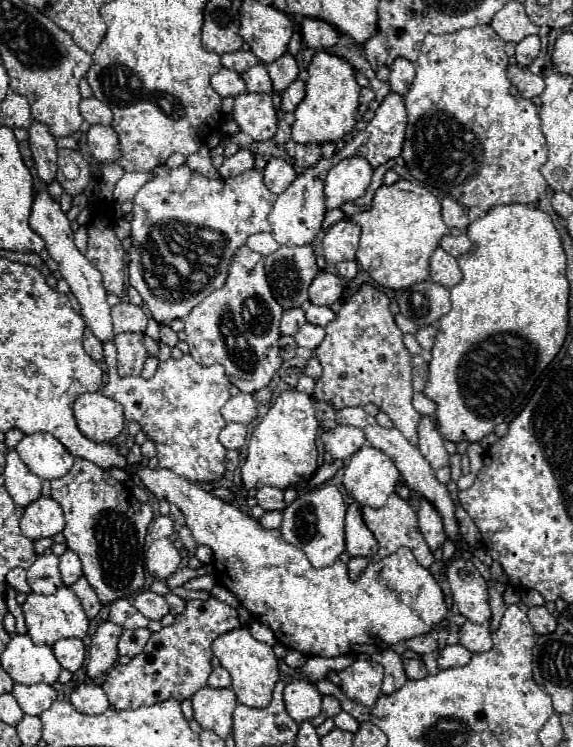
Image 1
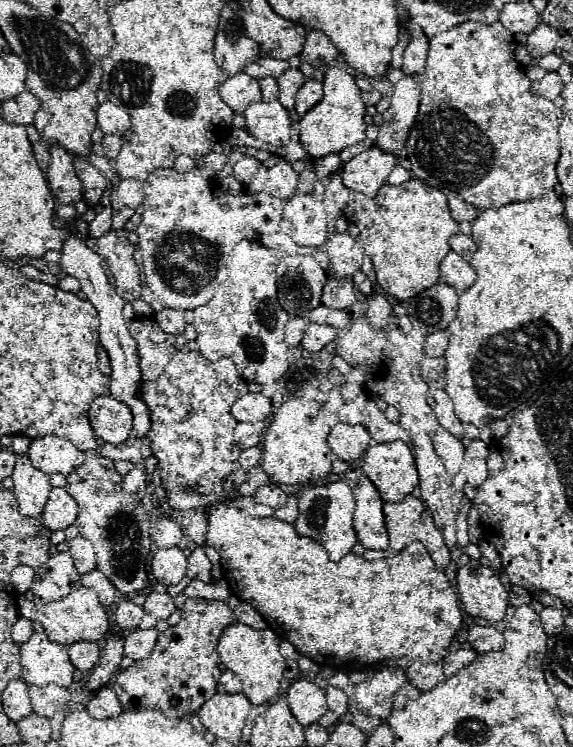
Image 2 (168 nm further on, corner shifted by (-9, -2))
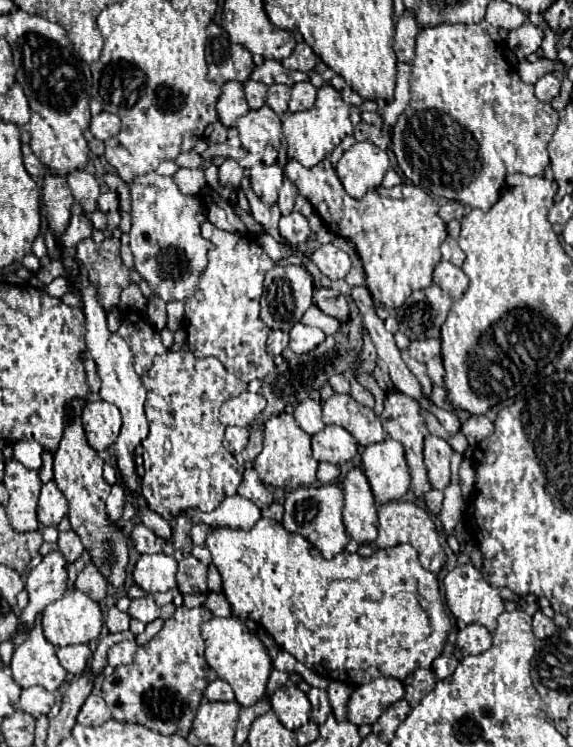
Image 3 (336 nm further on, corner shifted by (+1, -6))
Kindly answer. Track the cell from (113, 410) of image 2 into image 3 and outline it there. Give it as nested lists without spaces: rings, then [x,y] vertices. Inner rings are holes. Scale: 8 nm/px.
[[[102,399],[88,401],[82,409],[82,425],[90,447],[106,451],[120,433],[120,411]]]

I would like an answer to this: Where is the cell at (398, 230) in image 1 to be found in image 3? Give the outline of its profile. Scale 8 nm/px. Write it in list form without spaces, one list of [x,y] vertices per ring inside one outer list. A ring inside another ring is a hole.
[[[294,159],[284,165],[284,175],[298,185],[312,207],[322,215],[326,227],[352,241],[362,259],[368,291],[372,299],[388,309],[398,309],[416,289],[426,289],[432,283],[432,269],[440,261],[440,243],[448,237],[444,221],[438,217],[438,201],[412,183],[386,189],[376,187],[364,199],[352,199],[330,161],[324,159],[314,167],[304,167]]]

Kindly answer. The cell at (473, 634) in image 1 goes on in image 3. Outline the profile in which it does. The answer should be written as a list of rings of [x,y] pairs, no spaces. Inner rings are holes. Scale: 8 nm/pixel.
[[[466,625],[460,629],[456,645],[464,656],[480,655],[492,647],[492,633],[482,625]]]

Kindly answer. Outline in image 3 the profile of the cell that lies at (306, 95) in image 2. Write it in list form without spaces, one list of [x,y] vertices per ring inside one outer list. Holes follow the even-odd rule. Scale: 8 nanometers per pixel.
[[[296,83],[292,85],[292,95],[290,95],[290,111],[304,111],[310,109],[316,101],[316,89],[312,83]]]

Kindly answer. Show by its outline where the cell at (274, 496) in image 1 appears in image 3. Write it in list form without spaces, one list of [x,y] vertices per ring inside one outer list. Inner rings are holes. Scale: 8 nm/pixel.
[[[246,469],[244,471],[244,479],[238,487],[238,495],[240,497],[246,497],[250,499],[252,503],[258,505],[258,509],[266,509],[272,505],[274,501],[274,495],[268,491],[268,487],[258,479],[256,471],[254,469]]]

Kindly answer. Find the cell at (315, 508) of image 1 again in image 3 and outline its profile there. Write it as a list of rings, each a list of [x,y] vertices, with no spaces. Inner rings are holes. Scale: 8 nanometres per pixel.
[[[322,485],[322,487],[298,487],[292,491],[284,501],[284,529],[290,533],[298,533],[304,539],[308,539],[324,559],[332,559],[338,553],[344,551],[350,537],[344,531],[342,523],[342,507],[344,507],[344,495],[342,489],[336,485]]]

